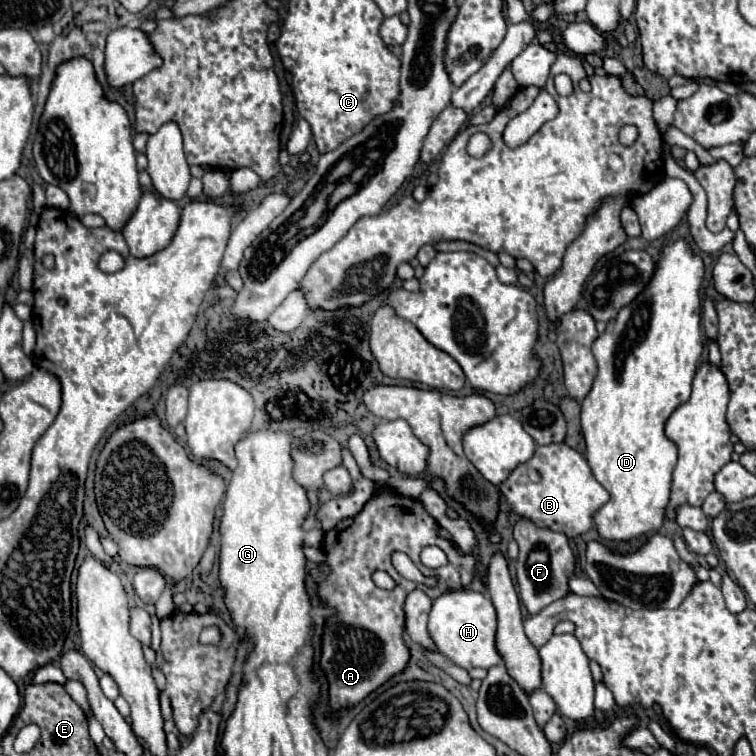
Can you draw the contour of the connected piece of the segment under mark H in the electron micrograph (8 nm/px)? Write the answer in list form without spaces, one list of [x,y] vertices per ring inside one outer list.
[[[467,588],[443,592],[439,598],[433,600],[427,630],[437,646],[437,652],[445,654],[465,670],[471,670],[471,668],[487,670],[501,662],[499,652],[495,650],[495,630],[497,630],[495,608],[491,598],[481,592],[467,590]]]

